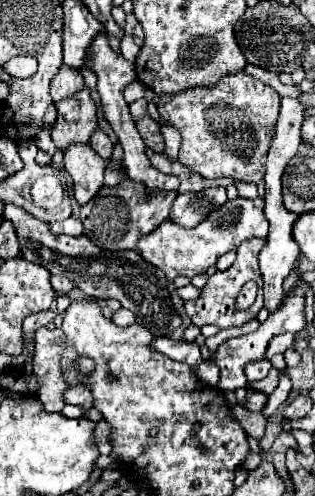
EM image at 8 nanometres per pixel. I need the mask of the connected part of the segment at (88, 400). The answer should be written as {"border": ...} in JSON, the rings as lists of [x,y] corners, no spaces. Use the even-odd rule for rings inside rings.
{"border":[[[68,388],[64,392],[64,404],[82,406],[84,410],[88,410],[88,408],[92,408],[92,396],[90,396],[90,392],[86,392],[86,388]]]}

